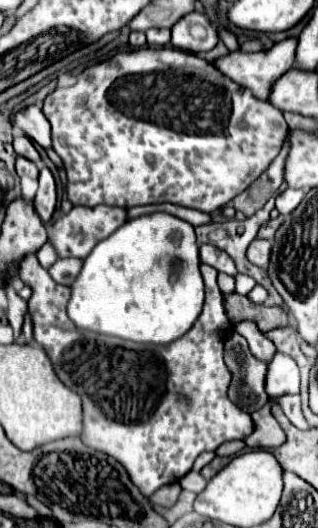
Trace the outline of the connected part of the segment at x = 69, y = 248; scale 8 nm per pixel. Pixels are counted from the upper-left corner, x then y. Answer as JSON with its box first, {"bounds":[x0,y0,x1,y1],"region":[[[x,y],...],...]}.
{"bounds":[49,205,127,259],"region":[[[107,205],[73,207],[69,213],[65,213],[61,219],[53,223],[49,231],[49,243],[55,247],[55,253],[59,259],[69,259],[69,257],[85,259],[99,241],[107,239],[125,221],[127,221],[127,209],[121,209],[121,207],[107,207]]]}

